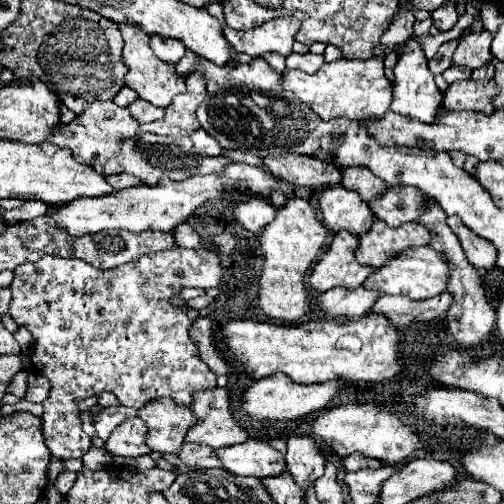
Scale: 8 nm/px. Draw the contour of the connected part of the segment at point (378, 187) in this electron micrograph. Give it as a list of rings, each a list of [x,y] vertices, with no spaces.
[[[340,167],[342,173],[342,181],[340,185],[356,191],[362,201],[370,201],[374,195],[380,195],[382,191],[386,191],[386,183],[382,183],[382,179],[378,179],[372,171],[368,171],[368,167]]]

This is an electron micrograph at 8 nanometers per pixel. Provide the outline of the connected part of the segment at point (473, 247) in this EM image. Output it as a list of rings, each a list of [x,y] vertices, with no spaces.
[[[448,217],[448,225],[458,235],[462,249],[472,265],[476,265],[480,269],[488,269],[496,263],[496,251],[486,239],[478,237],[468,227],[464,227],[464,223],[458,217]]]

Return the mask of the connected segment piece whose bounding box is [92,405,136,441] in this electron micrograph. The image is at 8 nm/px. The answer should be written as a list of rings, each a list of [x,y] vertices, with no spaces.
[[[116,405],[116,407],[104,407],[102,411],[94,413],[94,429],[98,433],[100,439],[108,439],[110,431],[114,431],[114,427],[118,427],[118,423],[122,423],[124,419],[136,417],[136,409],[126,407],[126,405]]]

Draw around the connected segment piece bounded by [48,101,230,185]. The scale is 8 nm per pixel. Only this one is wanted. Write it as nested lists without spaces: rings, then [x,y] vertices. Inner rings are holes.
[[[96,101],[82,115],[76,115],[70,123],[58,123],[48,137],[50,143],[58,147],[68,147],[80,163],[94,167],[94,171],[106,175],[112,173],[130,173],[144,181],[146,185],[156,185],[162,179],[182,181],[192,175],[208,175],[218,173],[230,159],[194,155],[194,147],[190,147],[190,139],[184,137],[184,147],[174,139],[162,139],[154,133],[138,133],[138,123],[130,115],[126,107],[118,107],[114,101]],[[168,145],[168,149],[164,149]]]

